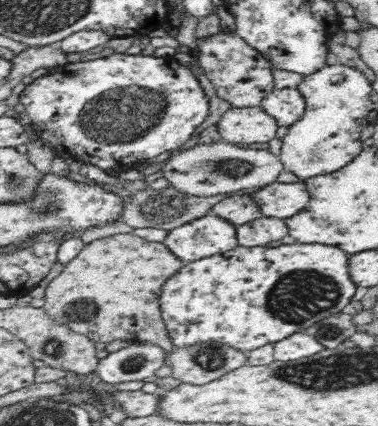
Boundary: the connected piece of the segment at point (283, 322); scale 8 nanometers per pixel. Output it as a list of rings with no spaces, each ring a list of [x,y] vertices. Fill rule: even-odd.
[[[291,244],[277,245],[276,247],[255,246],[251,248],[237,245],[235,248],[214,254],[195,262],[184,264],[175,274],[169,277],[169,280],[163,284],[161,294],[159,294],[159,311],[161,311],[161,319],[167,330],[169,340],[173,343],[175,349],[185,349],[196,345],[204,344],[208,346],[211,342],[219,342],[220,345],[227,345],[235,351],[241,351],[245,354],[250,351],[265,347],[266,345],[275,345],[276,342],[287,338],[295,333],[305,333],[313,324],[323,321],[323,318],[329,318],[342,312],[342,310],[350,304],[352,297],[356,291],[355,285],[351,282],[349,276],[348,254],[345,254],[340,248],[335,246],[327,246],[326,244]]]

